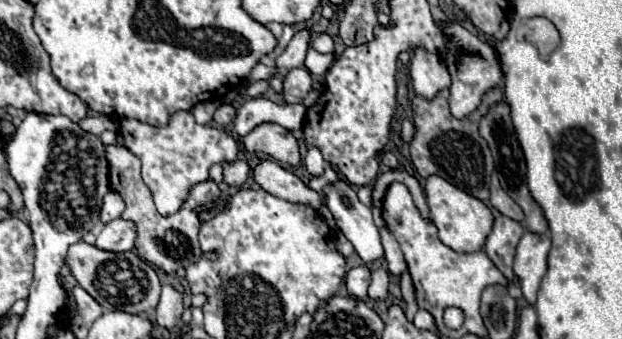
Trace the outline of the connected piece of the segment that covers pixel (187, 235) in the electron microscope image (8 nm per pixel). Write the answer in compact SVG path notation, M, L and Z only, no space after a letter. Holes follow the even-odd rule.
M109 145L107 149L107 161L109 161L109 181L111 181L111 189L117 191L125 201L125 211L123 211L123 219L131 219L137 225L137 241L135 241L135 249L139 253L141 259L161 267L165 273L177 271L179 267L187 267L191 263L195 263L201 255L199 251L199 215L193 211L199 203L205 203L207 199L219 199L221 191L217 187L217 183L213 181L205 181L199 183L191 189L189 199L187 199L187 207L179 209L175 215L171 217L161 217L155 209L155 203L151 199L151 193L147 189L141 189L141 179L138 171L141 171L141 163L139 159L129 153L125 147L117 147L117 145ZM121 171L132 171L130 174L121 174ZM122 178L122 180L121 180Z

